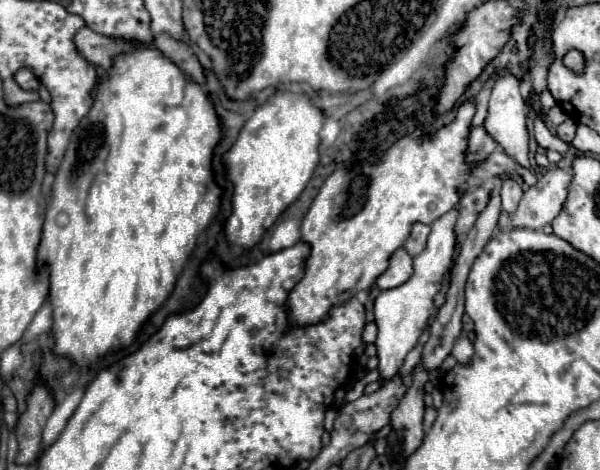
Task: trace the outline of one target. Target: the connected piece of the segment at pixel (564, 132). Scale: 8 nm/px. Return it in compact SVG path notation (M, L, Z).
M568 119L568 121L560 123L560 125L558 125L558 129L556 129L556 133L558 133L558 137L560 137L562 141L570 143L570 141L574 139L574 133L576 133L576 121Z

